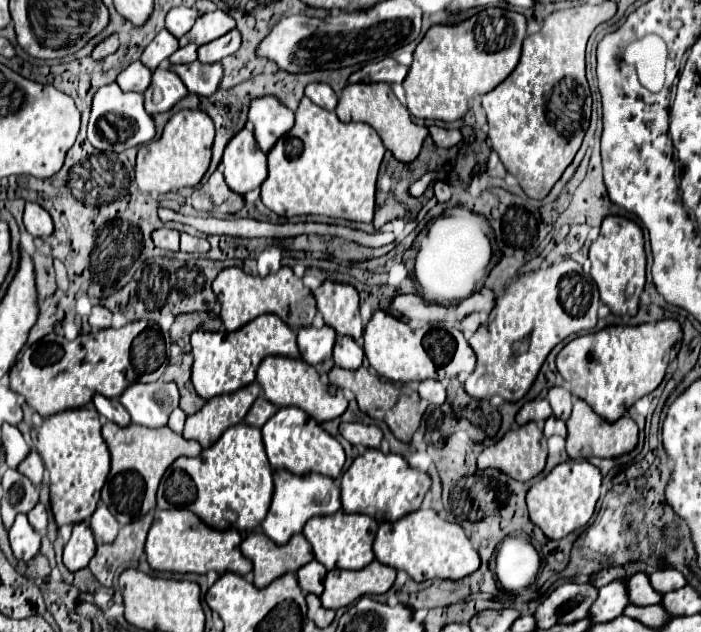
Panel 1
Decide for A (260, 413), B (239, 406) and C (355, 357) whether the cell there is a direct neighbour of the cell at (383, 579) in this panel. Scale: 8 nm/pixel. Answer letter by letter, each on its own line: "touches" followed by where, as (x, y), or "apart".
A: apart
B: apart
C: apart

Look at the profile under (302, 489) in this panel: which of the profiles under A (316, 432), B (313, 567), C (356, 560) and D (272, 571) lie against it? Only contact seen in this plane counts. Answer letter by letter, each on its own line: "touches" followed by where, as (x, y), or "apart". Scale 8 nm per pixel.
A: touches (305, 473)
B: apart
C: touches (319, 515)
D: touches (274, 541)

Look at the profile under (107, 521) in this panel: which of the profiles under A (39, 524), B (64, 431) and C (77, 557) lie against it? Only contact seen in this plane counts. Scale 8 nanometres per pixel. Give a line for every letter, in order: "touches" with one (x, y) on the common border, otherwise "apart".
A: apart
B: touches (93, 511)
C: touches (91, 532)

